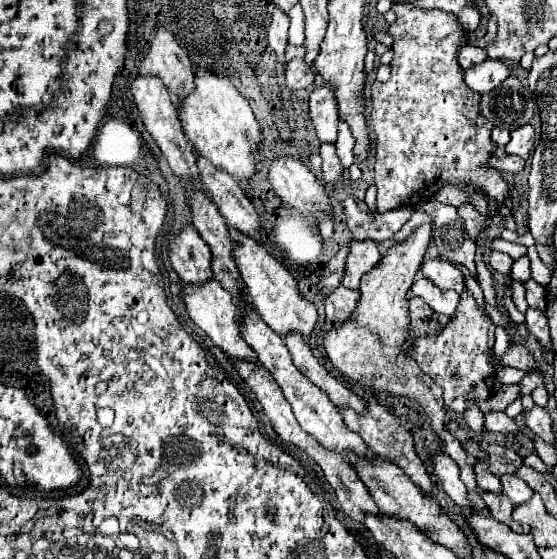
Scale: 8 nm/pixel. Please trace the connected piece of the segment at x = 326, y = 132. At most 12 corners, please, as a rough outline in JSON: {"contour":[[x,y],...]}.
{"contour":[[326,82],[308,106],[318,140],[336,142],[338,108]]}

